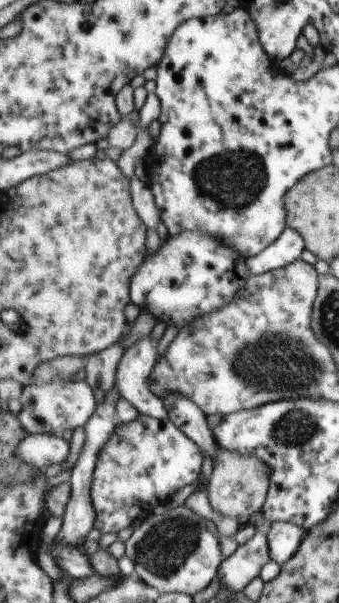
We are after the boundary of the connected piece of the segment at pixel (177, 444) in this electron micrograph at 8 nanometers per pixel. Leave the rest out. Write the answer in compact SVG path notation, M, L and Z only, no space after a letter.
M139 413L134 420L116 427L110 440L99 452L92 481L92 500L96 509L95 528L102 534L119 533L137 519L153 516L157 505L165 505L179 489L195 483L204 468L204 453L195 440L172 420L154 418Z

